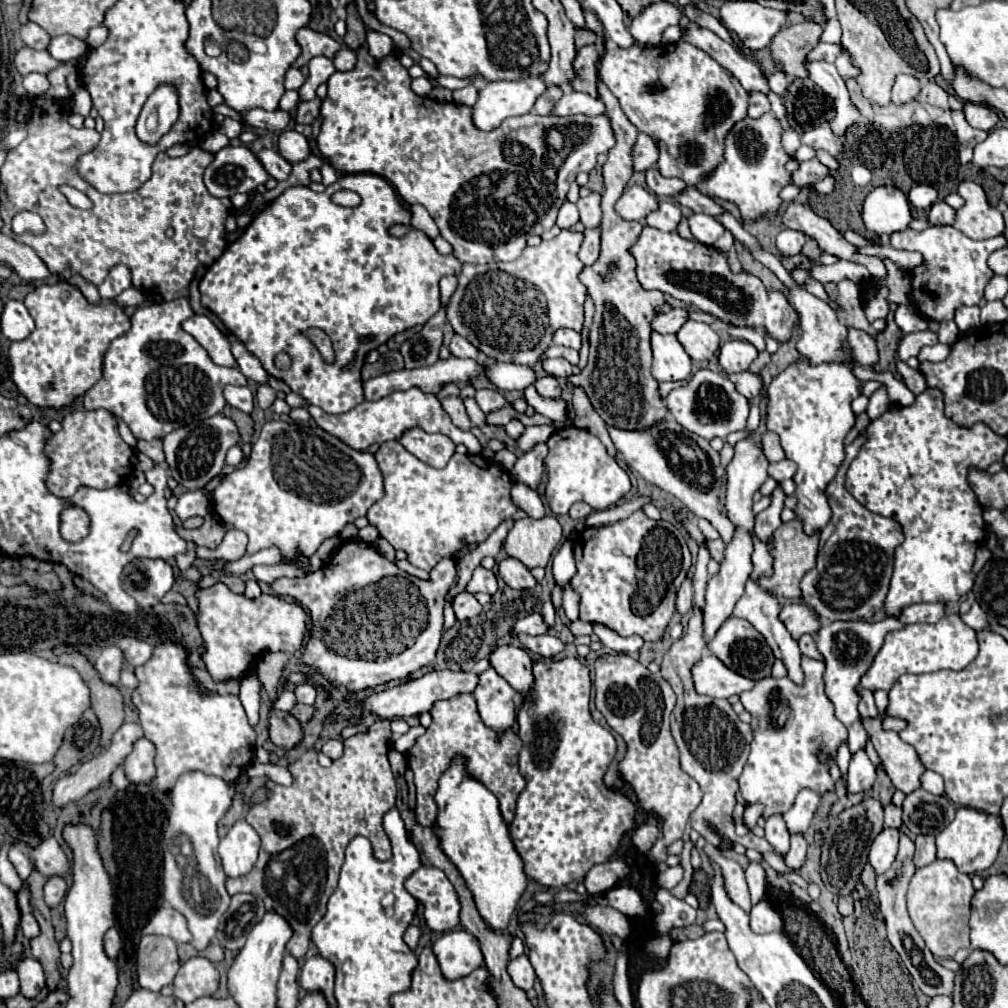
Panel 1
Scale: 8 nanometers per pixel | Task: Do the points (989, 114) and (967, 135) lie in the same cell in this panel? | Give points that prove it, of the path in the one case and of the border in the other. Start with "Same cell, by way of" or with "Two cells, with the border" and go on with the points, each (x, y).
Two cells, with the border (963, 111), (966, 121), (968, 122), (968, 125), (970, 125), (970, 127), (974, 127), (974, 129), (981, 129), (982, 131), (988, 132)

